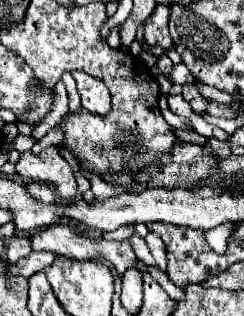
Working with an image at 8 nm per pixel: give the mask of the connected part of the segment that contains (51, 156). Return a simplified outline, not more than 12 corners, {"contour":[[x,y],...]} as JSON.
{"contour":[[58,147],[24,151],[16,175],[54,185],[64,201],[76,197],[74,169]]}

